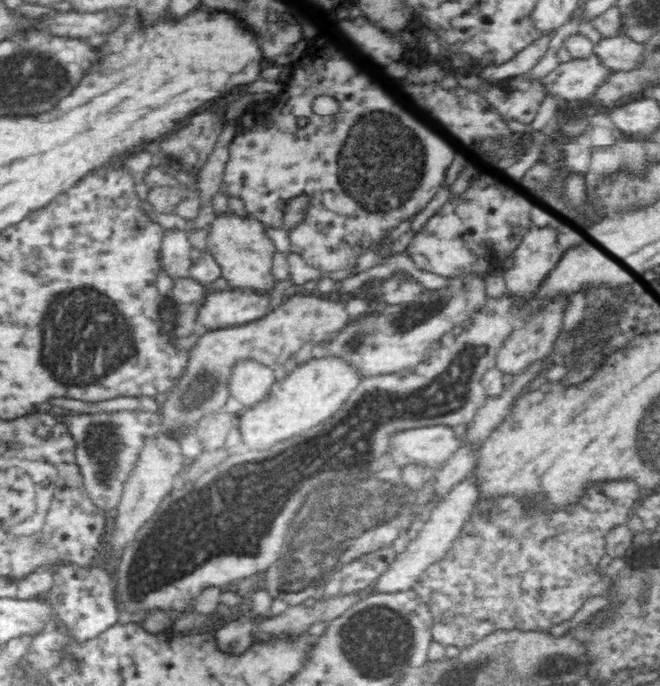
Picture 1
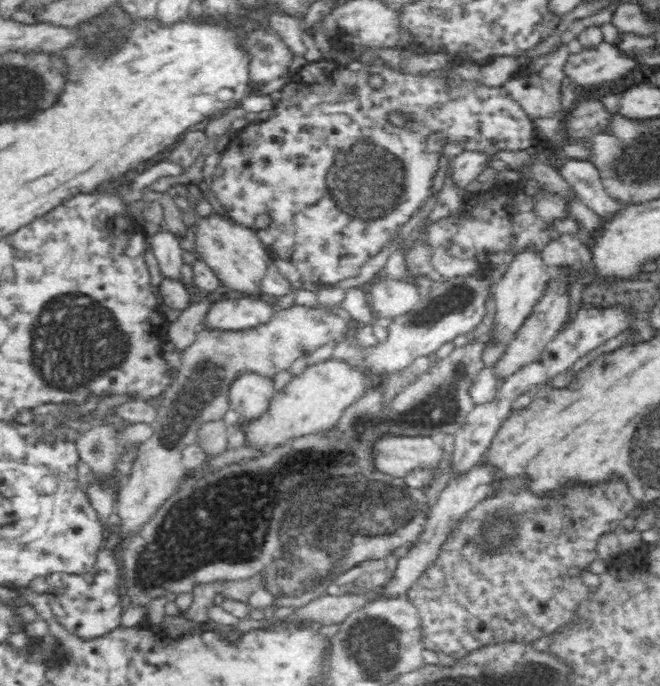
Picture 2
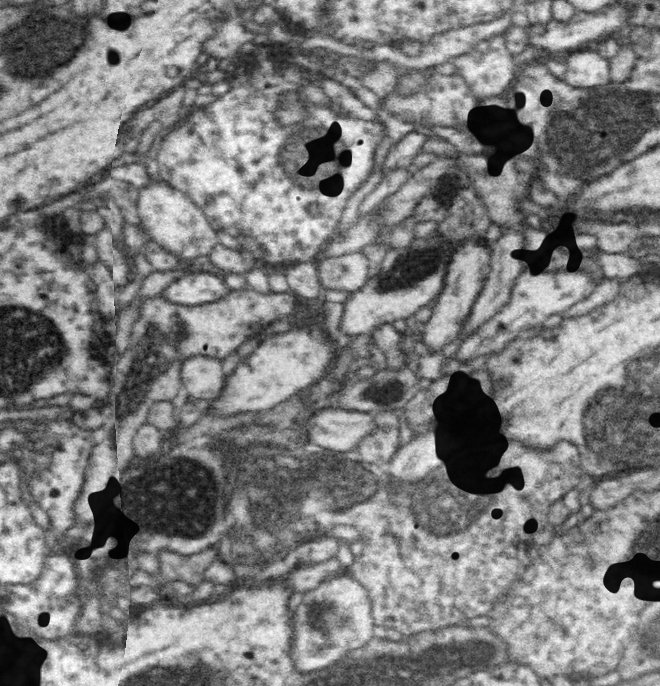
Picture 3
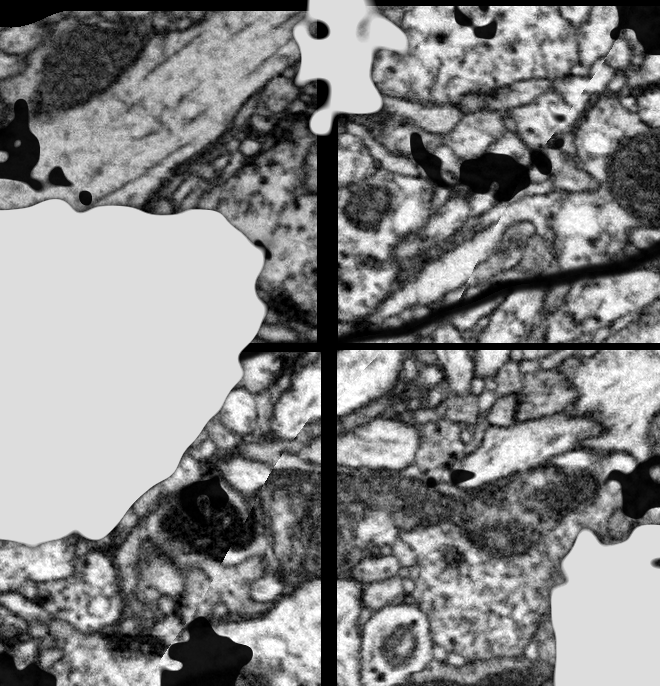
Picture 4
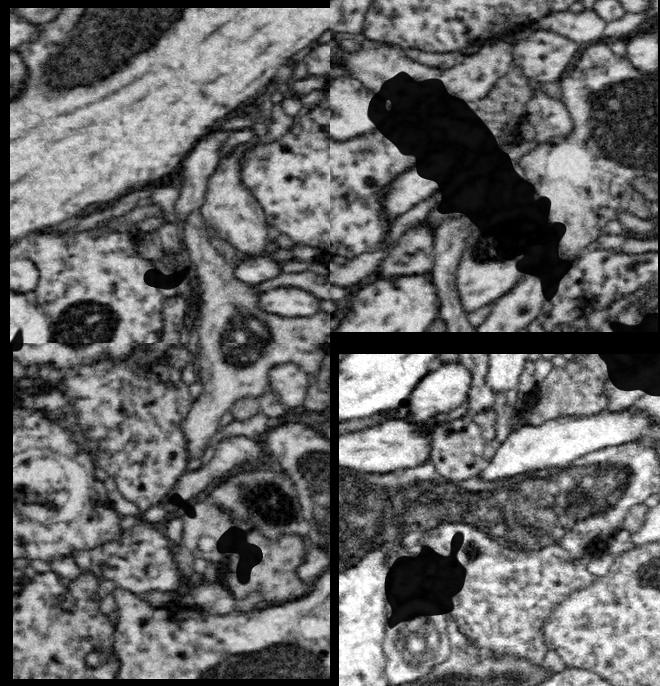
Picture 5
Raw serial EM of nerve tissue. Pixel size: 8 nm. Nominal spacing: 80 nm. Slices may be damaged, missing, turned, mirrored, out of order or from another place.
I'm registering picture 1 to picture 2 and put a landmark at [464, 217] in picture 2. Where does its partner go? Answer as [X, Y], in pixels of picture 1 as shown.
[474, 206]

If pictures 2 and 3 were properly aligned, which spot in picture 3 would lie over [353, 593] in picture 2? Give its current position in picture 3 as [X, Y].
[303, 567]

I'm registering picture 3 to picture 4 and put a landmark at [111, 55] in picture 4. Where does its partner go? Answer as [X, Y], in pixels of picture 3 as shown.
[70, 36]

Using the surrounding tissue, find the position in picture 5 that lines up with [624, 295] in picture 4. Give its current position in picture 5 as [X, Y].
[629, 278]

